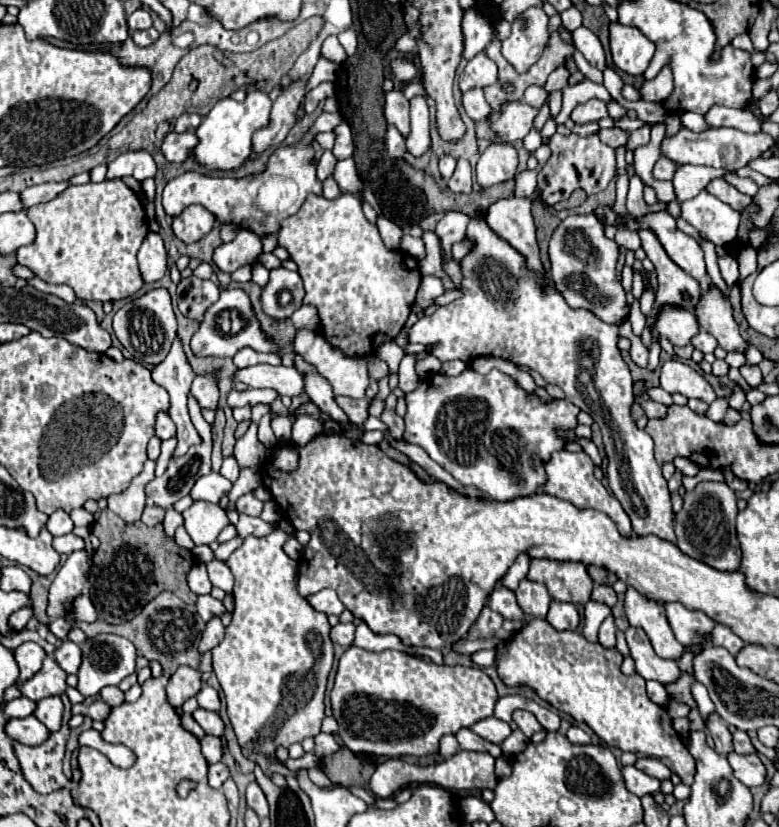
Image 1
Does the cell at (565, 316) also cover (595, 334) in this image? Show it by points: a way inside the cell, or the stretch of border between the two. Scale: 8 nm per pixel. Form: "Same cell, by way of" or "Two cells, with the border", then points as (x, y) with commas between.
Same cell, by way of (579, 326)

